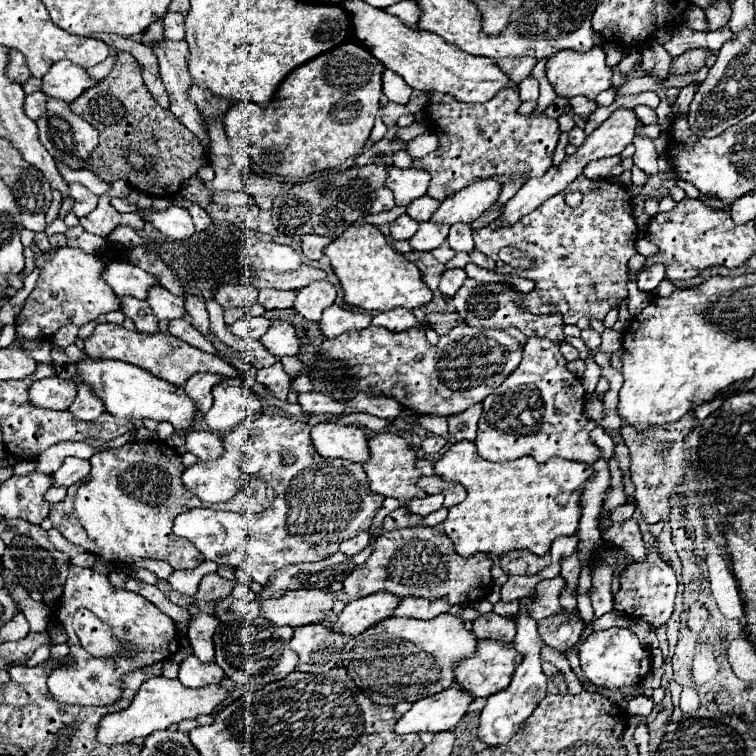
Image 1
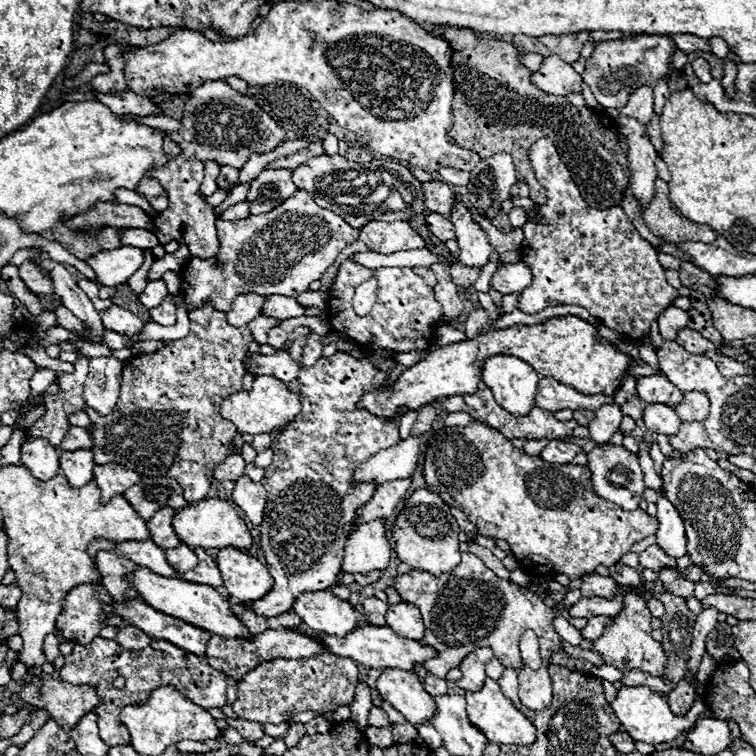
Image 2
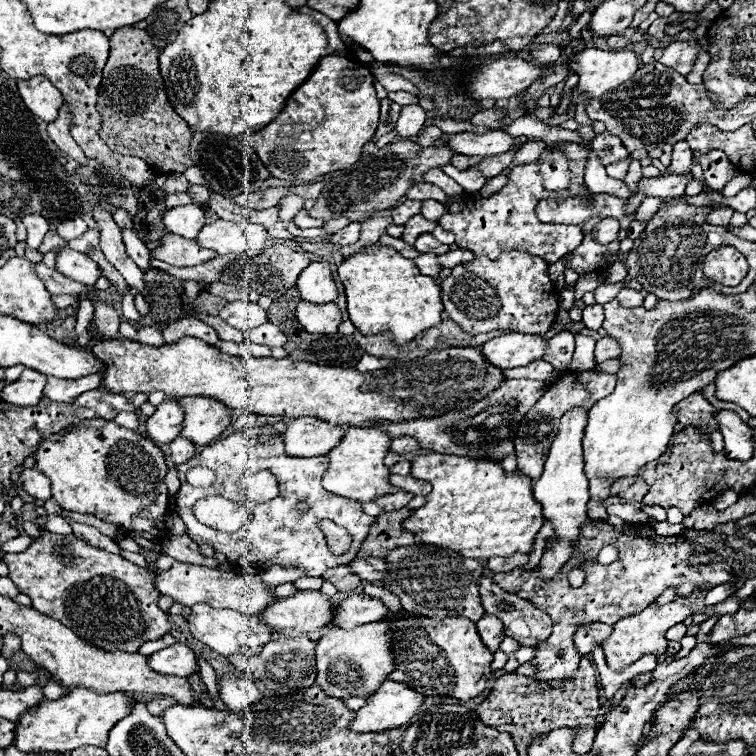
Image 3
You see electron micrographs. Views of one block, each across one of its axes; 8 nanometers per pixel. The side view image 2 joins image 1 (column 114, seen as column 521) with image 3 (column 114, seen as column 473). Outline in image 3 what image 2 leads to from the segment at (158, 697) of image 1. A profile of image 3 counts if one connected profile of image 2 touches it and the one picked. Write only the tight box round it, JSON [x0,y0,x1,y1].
[14,686,134,752]

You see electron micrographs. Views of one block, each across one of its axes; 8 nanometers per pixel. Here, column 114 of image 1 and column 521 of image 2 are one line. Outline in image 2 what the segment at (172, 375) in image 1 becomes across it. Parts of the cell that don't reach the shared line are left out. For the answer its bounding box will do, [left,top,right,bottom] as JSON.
[360,316,632,418]

